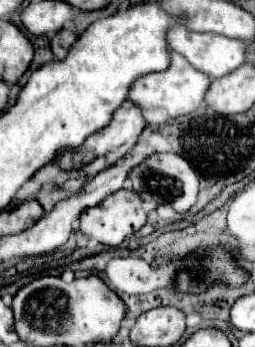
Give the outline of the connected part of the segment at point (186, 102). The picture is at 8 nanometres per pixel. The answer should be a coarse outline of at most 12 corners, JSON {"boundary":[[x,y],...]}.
{"boundary":[[173,53],[169,69],[133,85],[141,109],[169,117],[193,113],[205,101],[209,75]]}

